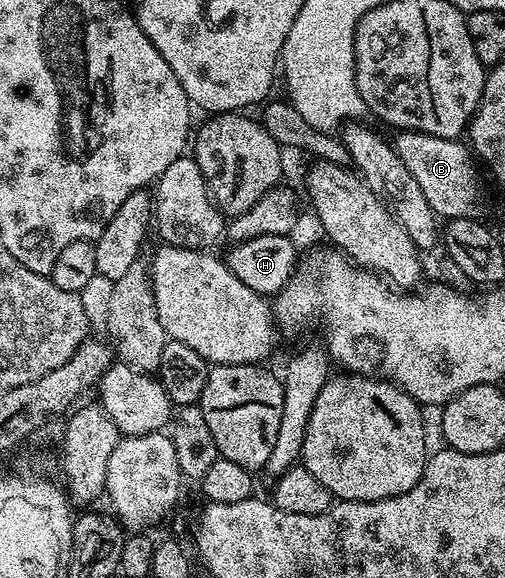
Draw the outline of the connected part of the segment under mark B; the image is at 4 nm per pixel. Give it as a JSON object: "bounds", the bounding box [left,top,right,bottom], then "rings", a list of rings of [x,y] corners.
{"bounds":[392,131,482,221],"rings":[[[399,131],[392,140],[393,148],[400,156],[408,172],[416,178],[417,185],[424,192],[428,206],[443,221],[463,216],[469,220],[479,219],[482,212],[482,184],[474,169],[476,157],[461,139],[445,140],[423,132]]]}

